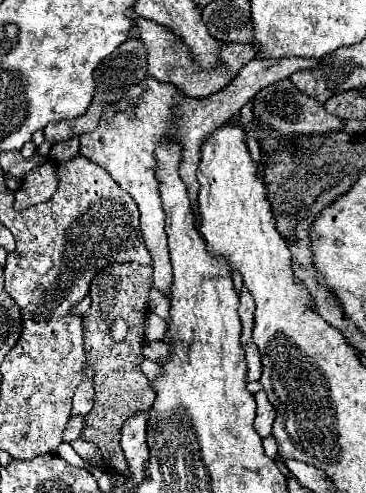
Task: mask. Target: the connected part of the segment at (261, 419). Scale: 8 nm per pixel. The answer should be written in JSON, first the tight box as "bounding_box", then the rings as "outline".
{"bounding_box":[255,391,275,437],"outline":[[[265,391],[255,395],[257,401],[257,417],[255,417],[255,431],[261,437],[269,437],[271,435],[271,427],[273,427],[273,419],[275,419],[275,411],[273,405],[269,403]]]}

